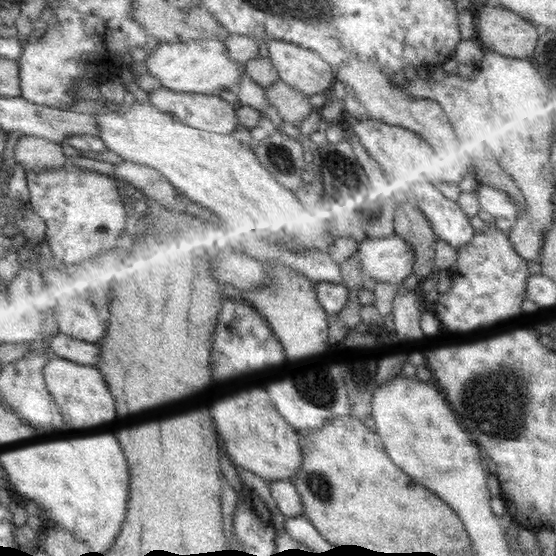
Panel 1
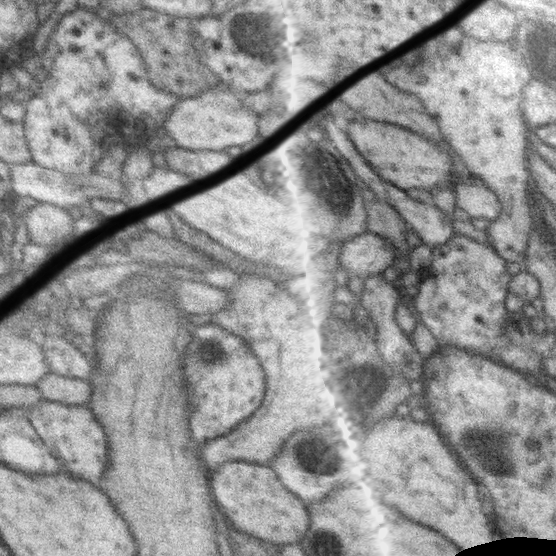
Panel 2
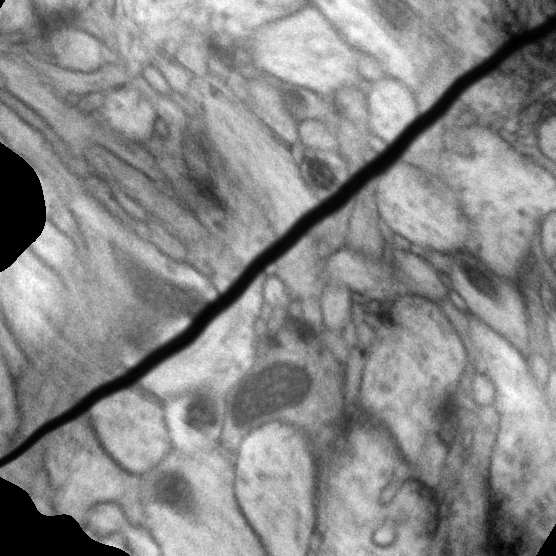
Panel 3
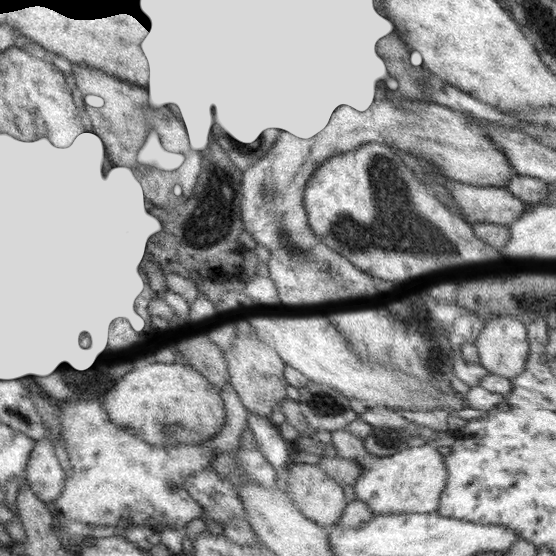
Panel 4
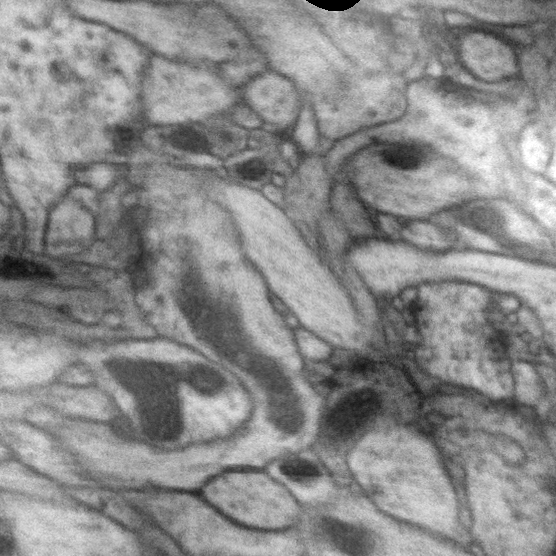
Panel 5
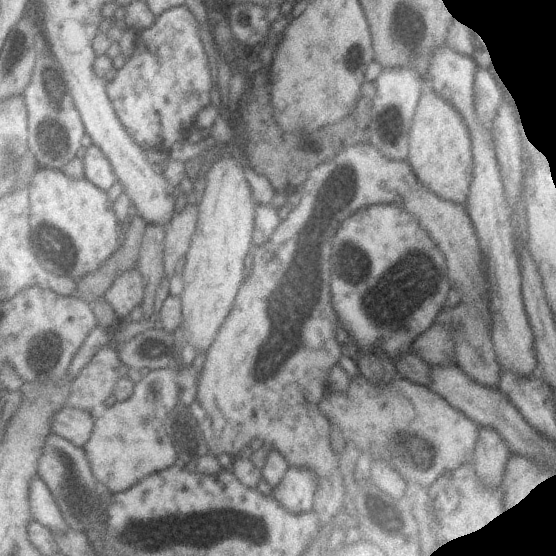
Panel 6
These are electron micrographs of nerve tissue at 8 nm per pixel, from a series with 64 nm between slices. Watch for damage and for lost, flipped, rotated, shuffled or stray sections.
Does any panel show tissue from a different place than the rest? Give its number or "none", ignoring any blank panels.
none

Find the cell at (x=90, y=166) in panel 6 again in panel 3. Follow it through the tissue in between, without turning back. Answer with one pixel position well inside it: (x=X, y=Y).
(x=419, y=273)

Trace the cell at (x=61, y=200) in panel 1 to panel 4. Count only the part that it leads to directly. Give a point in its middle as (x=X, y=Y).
(x=500, y=349)

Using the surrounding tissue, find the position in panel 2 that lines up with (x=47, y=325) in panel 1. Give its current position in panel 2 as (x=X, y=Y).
(x=27, y=365)

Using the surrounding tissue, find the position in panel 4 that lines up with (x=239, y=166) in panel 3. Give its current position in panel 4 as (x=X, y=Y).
(x=396, y=368)

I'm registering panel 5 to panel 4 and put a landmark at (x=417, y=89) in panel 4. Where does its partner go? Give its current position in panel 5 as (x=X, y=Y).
(x=127, y=501)

